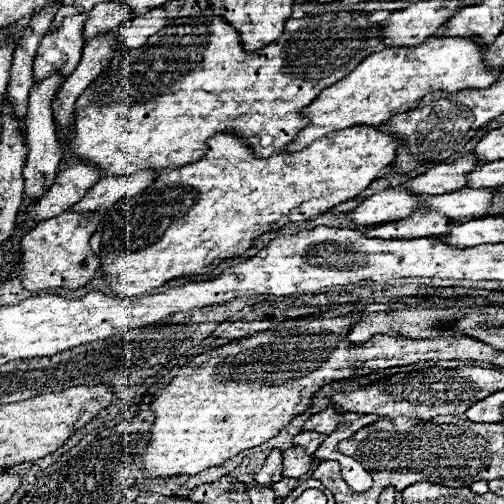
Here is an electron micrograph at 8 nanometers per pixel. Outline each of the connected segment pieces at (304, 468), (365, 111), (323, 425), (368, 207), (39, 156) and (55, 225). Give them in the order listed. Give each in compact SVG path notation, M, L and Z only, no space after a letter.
M291 446L283 452L283 476L289 478L305 478L313 468L313 458L305 454L301 446Z
M431 36L417 48L385 48L367 56L351 74L335 86L325 88L315 102L305 108L309 124L287 146L287 152L297 152L335 130L355 124L385 124L391 116L415 108L425 94L443 90L459 92L465 88L489 88L503 74L503 66L489 68L483 60L485 48L473 38L443 38Z
M325 408L319 414L313 414L305 420L303 430L313 430L313 432L321 432L321 434L329 434L333 432L337 426L341 424L339 414L335 412L335 408Z
M383 190L357 204L357 208L345 212L347 220L355 224L375 226L407 218L417 210L417 198L407 190Z
M53 74L47 80L35 82L31 88L31 96L29 96L29 110L27 110L27 120L25 120L27 162L23 166L23 178L25 178L25 198L31 202L39 200L47 192L47 188L51 188L51 184L55 182L59 160L61 160L61 144L57 140L57 132L53 124L53 110L51 110L53 96L57 88L61 86L59 78L61 78L59 74Z
M67 210L61 216L39 222L29 234L25 234L25 238L21 240L23 286L27 290L49 290L57 286L75 290L87 284L99 270L99 258L91 252L89 246L89 240L95 234L99 220L103 220L103 212Z

